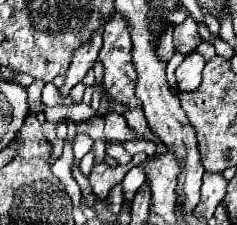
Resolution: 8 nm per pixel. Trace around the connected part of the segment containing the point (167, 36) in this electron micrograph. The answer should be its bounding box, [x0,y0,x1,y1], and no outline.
[157,23,175,62]

